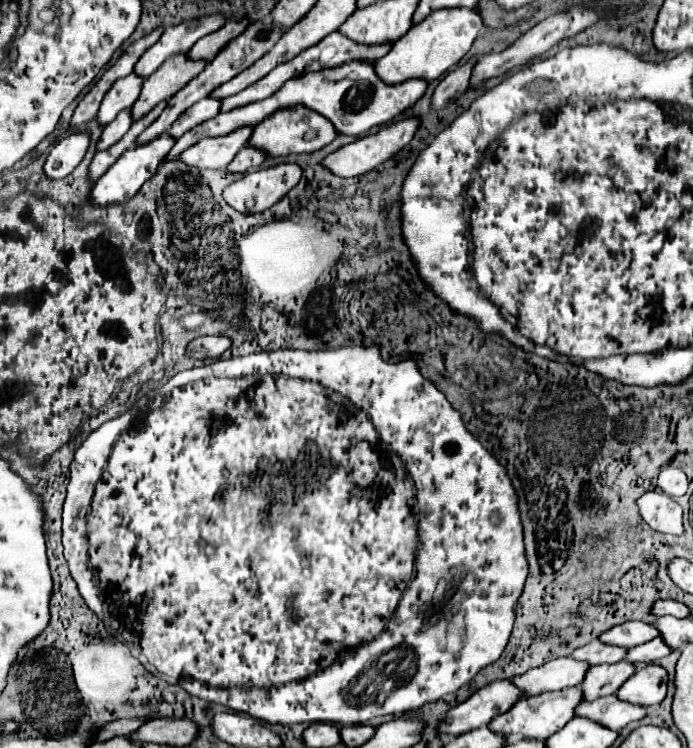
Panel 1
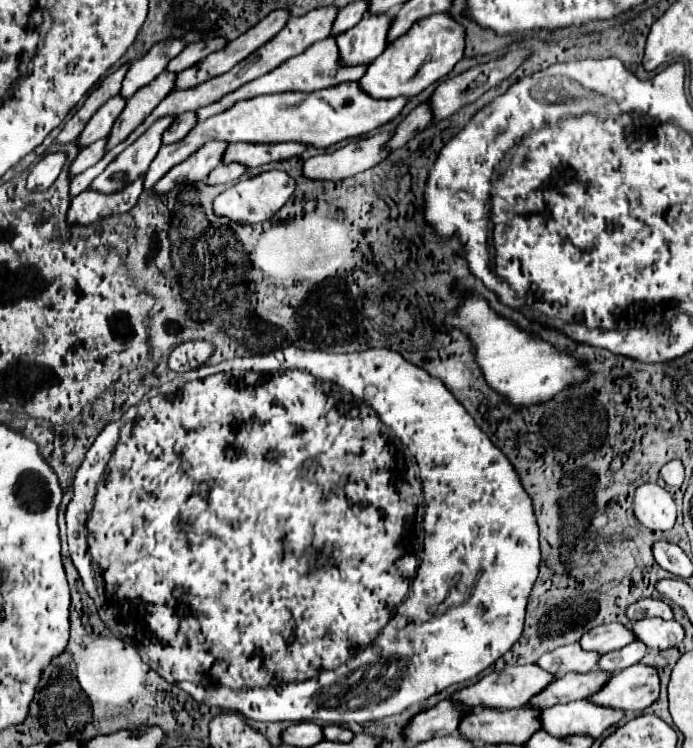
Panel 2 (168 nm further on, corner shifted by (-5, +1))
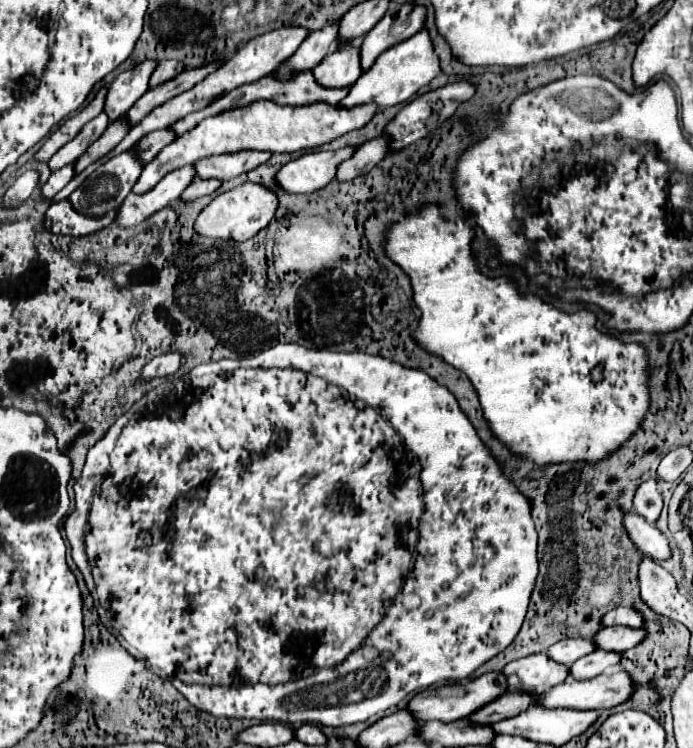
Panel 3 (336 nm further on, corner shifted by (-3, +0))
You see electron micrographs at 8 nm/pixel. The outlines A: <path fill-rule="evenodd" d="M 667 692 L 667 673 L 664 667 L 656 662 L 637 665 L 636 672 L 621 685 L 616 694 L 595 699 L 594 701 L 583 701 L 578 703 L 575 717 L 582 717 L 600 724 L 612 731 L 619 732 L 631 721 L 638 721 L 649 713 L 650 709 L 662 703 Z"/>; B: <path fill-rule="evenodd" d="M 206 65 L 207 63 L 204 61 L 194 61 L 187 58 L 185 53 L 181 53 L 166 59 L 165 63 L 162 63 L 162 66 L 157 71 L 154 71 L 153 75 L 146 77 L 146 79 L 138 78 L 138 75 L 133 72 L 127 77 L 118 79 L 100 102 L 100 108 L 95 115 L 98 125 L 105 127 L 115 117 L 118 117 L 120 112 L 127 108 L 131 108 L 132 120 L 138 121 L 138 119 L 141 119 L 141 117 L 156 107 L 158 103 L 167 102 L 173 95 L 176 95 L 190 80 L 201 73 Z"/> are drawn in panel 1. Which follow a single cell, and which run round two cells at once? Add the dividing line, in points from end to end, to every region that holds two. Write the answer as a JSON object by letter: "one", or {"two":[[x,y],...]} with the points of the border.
{"A":{"two":[[615,694],[626,702],[646,706],[649,709]]},"B":{"two":[[144,79],[139,93],[131,107]]}}

